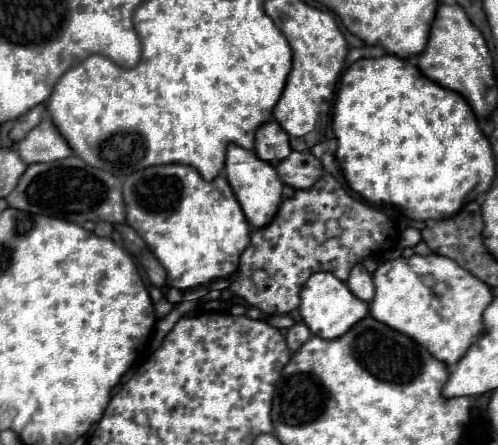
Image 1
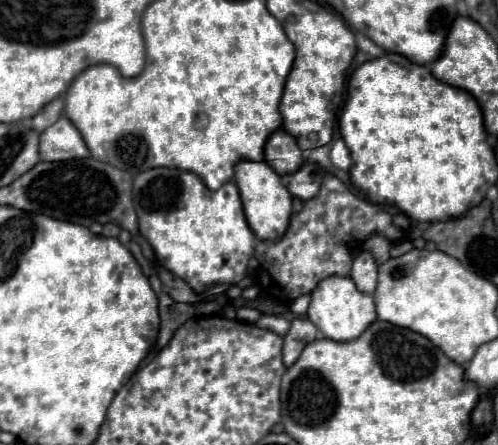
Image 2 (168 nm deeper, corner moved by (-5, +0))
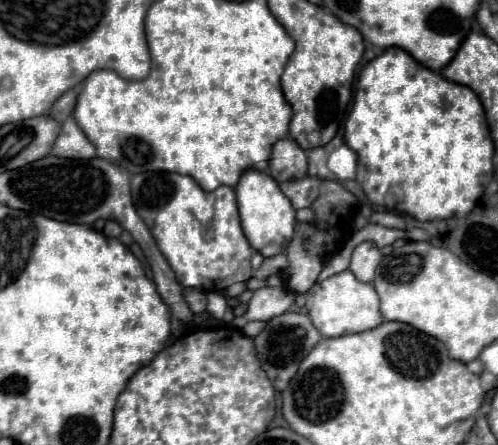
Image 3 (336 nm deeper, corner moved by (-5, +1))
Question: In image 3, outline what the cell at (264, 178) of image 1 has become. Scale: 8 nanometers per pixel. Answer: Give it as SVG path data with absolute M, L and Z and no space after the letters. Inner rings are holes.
M247 170L241 176L235 190L237 190L235 194L239 204L239 214L241 214L241 228L251 248L255 248L263 258L271 258L285 252L289 242L295 236L297 218L295 218L295 210L291 208L291 202L287 200L287 196L283 196L277 182L271 180L271 176L265 172Z

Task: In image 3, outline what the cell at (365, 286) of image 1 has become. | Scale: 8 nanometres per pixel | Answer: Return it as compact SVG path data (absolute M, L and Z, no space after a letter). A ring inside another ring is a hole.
M361 242L353 250L351 266L349 270L363 282L371 282L375 276L375 268L379 266L381 260L381 250L375 246L375 242Z

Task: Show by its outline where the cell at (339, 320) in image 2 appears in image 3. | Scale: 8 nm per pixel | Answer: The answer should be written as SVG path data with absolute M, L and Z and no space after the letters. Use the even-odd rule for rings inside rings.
M349 270L325 278L319 284L319 290L307 300L307 310L315 328L319 328L319 332L327 338L343 336L347 332L363 332L383 322L383 316L379 312L379 296L373 284L357 280L355 274Z

